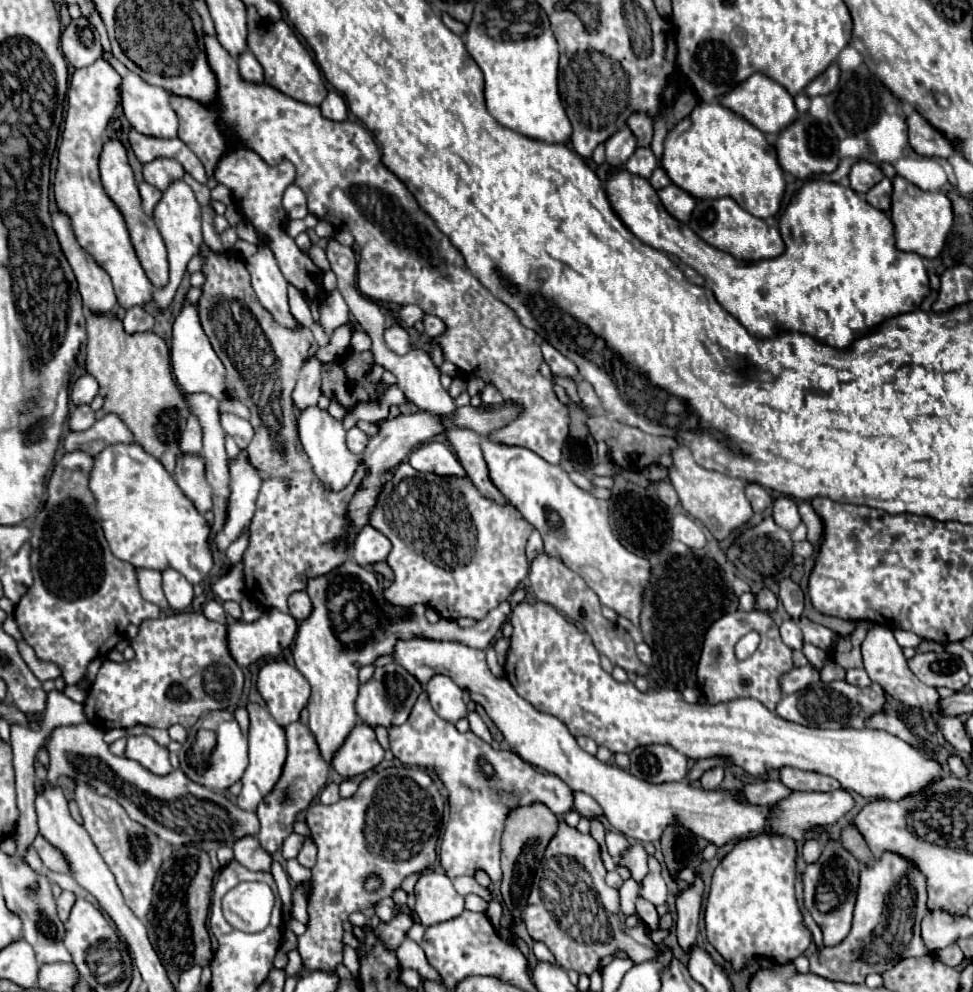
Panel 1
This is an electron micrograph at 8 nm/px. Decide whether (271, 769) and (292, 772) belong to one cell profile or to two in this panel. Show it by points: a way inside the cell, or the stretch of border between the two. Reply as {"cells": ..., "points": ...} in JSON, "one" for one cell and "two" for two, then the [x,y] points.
{"cells":"two","points":[[256,812],[259,803],[273,791],[273,787],[281,778],[287,758],[284,728]]}

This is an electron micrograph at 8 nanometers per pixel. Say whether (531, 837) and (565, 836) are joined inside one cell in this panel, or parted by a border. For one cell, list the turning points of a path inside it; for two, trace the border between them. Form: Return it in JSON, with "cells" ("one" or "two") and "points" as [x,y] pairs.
{"cells":"two","points":[[522,916],[528,905],[528,898],[532,891],[537,867],[543,858],[549,841],[557,830],[558,818]]}

